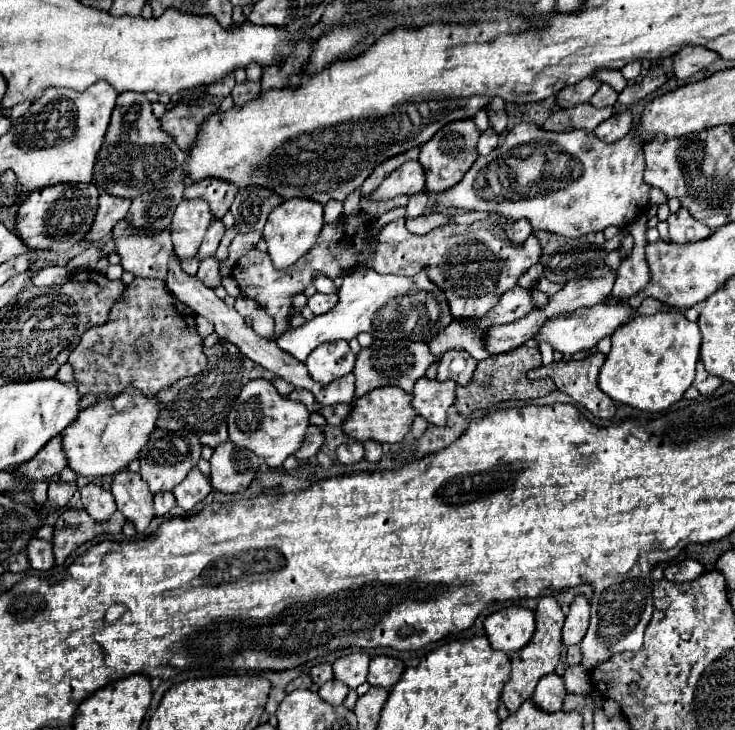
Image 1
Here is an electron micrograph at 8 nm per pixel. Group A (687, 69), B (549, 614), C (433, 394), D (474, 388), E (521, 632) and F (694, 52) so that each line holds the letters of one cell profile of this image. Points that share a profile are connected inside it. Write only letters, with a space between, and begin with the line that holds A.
A F
B
C
D
E

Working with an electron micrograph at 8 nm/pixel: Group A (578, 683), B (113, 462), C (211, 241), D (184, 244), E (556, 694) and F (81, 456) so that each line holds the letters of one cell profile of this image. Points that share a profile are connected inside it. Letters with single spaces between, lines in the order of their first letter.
A
B F
C
D
E

